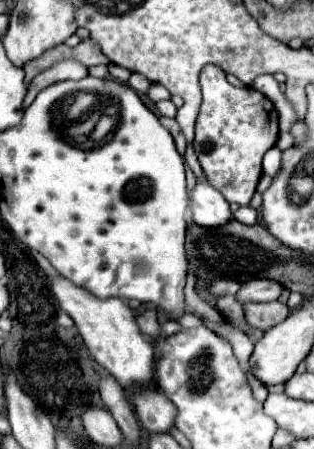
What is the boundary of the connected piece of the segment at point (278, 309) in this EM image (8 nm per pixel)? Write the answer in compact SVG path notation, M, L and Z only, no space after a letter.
M281 301L249 303L249 305L243 305L243 311L245 311L245 319L249 321L249 325L257 327L261 331L275 327L277 323L281 323L289 315L287 305L281 303Z

